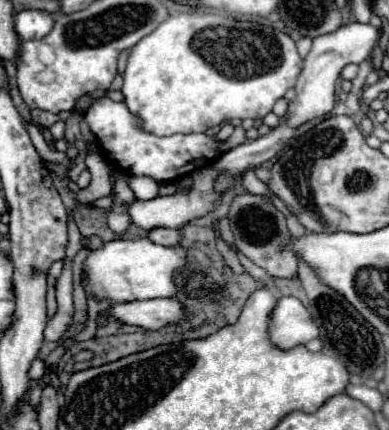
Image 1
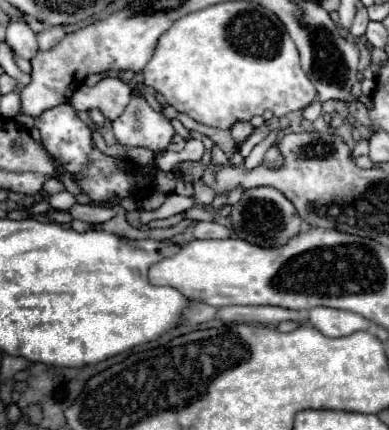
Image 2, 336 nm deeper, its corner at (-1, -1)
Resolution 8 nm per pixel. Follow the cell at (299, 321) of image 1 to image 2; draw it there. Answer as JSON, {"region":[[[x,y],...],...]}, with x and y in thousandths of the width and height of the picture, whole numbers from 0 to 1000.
{"region":[[[805,714],[789,733],[794,751],[820,765],[841,784],[882,784],[902,779],[913,770],[943,765],[954,751],[902,723],[877,723],[877,719],[851,719],[851,714]]]}

